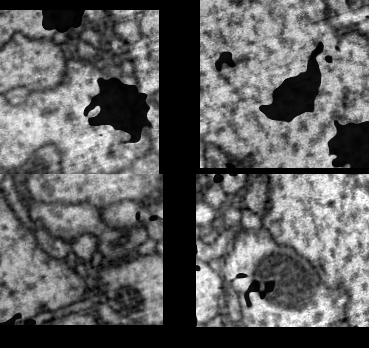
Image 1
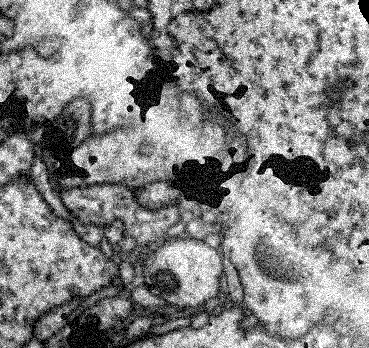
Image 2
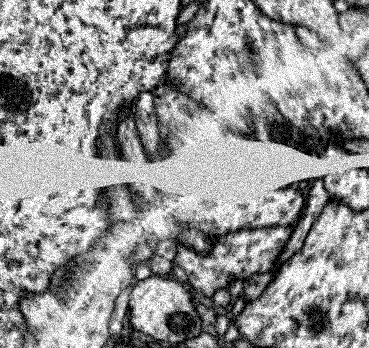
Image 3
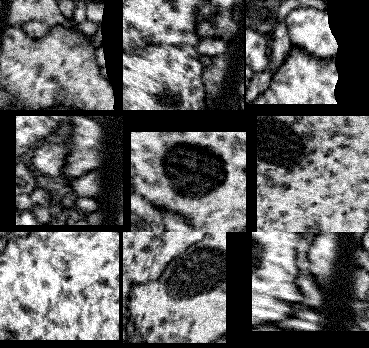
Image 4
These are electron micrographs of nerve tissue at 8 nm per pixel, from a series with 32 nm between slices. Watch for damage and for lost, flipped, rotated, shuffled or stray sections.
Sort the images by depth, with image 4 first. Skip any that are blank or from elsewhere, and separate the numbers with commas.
4, 3, 2, 1

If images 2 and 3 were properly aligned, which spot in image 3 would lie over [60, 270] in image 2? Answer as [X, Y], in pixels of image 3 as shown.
[288, 316]

